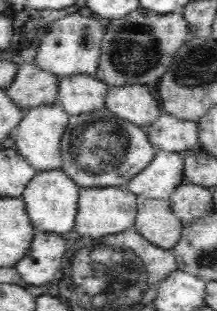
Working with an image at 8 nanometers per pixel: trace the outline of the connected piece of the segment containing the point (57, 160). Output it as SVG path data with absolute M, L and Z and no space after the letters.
M58 104L27 108L17 125L16 149L37 170L57 170L62 164L61 143L70 115Z

